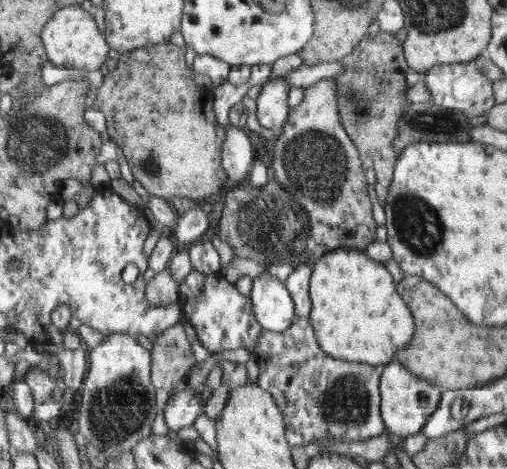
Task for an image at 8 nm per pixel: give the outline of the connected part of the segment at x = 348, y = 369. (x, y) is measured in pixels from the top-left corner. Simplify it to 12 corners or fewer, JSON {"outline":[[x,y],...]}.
{"outline":[[310,317],[253,350],[292,447],[387,431],[381,370],[335,359]]}

